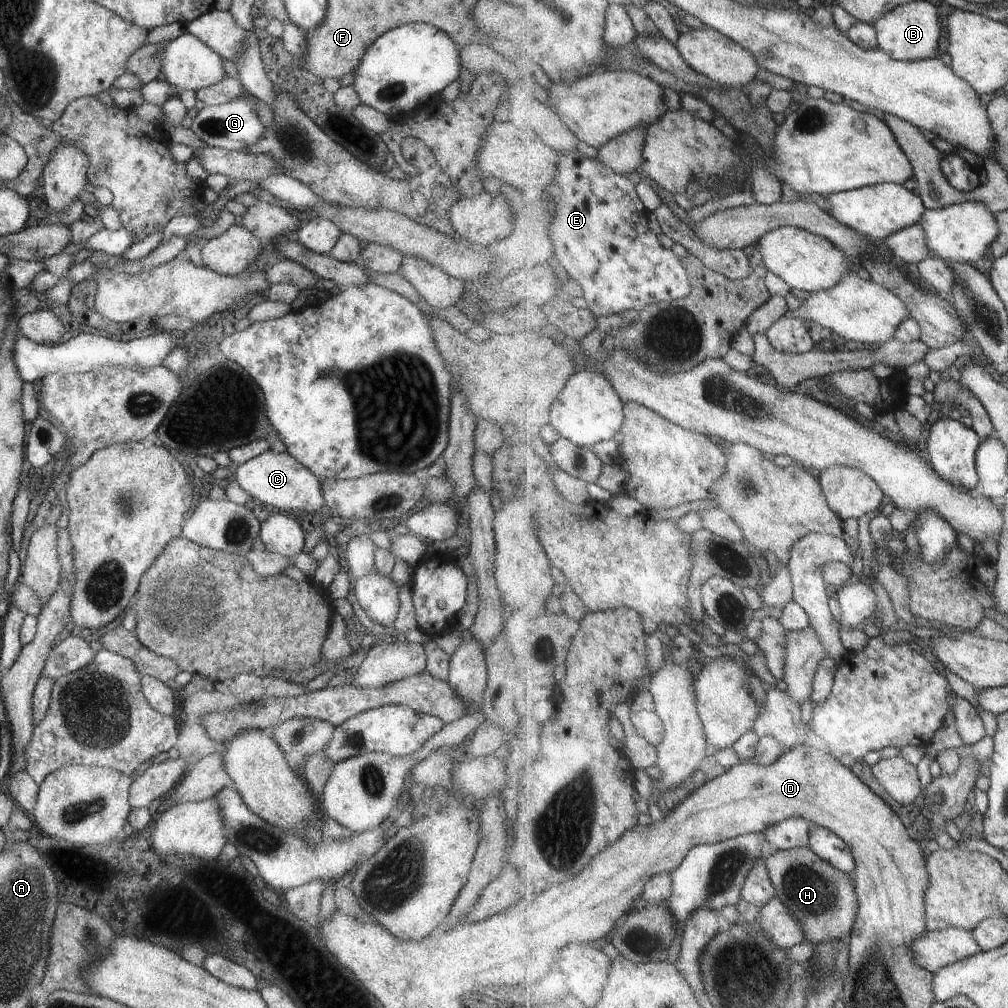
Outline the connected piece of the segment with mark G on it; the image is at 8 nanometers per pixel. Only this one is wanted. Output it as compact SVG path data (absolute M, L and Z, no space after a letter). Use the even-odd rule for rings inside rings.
M252 95L237 96L233 101L219 105L204 106L191 121L189 130L207 147L241 152L261 138L263 126L255 112L255 98Z

